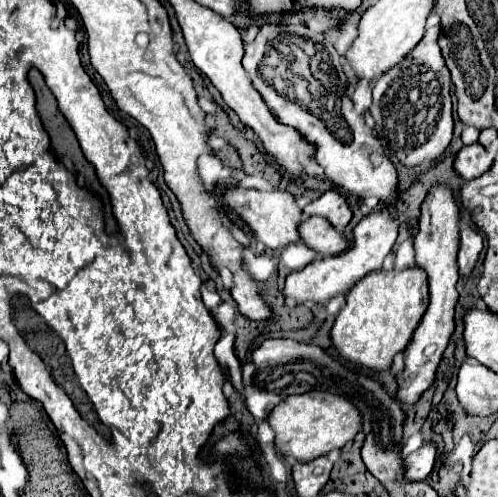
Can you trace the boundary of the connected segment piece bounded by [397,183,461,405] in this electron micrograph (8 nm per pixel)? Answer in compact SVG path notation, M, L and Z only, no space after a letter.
M437 183L429 189L425 201L421 203L421 215L419 215L419 231L415 235L415 263L427 273L429 277L429 307L419 323L419 329L415 331L407 357L405 357L405 369L399 377L399 391L397 399L405 403L415 403L425 389L433 385L437 365L441 361L443 351L447 349L449 337L455 329L453 313L455 303L459 299L459 293L455 289L459 281L457 273L457 249L459 249L459 207L453 199L453 191L449 185Z

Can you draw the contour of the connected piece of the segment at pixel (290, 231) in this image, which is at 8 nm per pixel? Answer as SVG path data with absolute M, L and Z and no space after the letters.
M227 189L223 193L223 201L231 211L235 211L255 233L255 237L265 243L269 249L283 249L291 243L299 243L301 235L297 231L299 223L303 221L303 211L297 207L295 199L287 191L253 191L253 189Z

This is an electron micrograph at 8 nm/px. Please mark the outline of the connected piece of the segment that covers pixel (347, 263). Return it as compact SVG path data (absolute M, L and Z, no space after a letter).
M383 207L379 211L369 213L353 229L353 243L345 253L327 257L327 259L315 259L305 269L295 271L287 277L287 283L283 289L285 299L287 299L285 303L289 307L295 307L299 303L325 303L339 293L347 293L355 281L359 281L361 277L365 277L367 273L375 269L381 269L383 259L393 249L397 233L399 233L399 221L391 207Z

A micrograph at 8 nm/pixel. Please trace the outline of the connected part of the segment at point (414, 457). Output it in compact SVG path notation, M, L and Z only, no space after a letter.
M425 443L423 447L419 447L417 451L413 451L411 455L405 457L405 465L407 465L407 479L411 481L423 481L427 479L427 475L433 471L435 465L435 457L437 457L437 445Z

